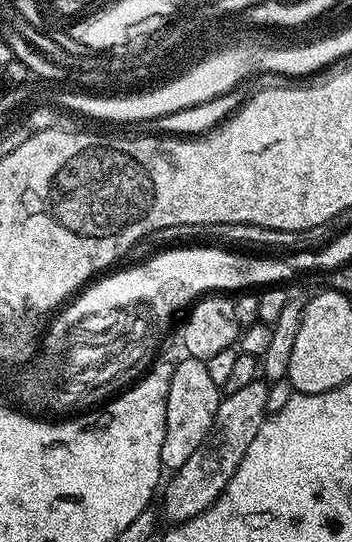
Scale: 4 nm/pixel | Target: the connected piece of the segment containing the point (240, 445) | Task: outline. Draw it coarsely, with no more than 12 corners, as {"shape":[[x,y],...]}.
{"shape":[[257,378],[221,399],[163,489],[173,525],[226,490],[269,415]]}

